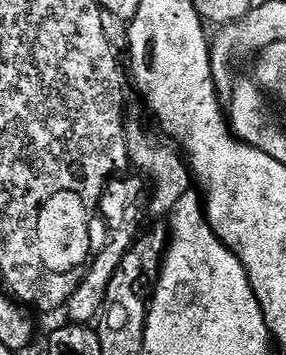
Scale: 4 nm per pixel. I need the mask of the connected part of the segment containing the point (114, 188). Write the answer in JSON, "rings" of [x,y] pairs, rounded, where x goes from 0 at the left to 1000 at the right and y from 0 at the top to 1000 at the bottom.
{"rings":[[[416,496],[409,504],[374,510],[371,530],[350,546],[360,611],[353,620],[364,625],[378,673],[367,696],[311,738],[308,755],[297,761],[297,769],[304,766],[301,783],[290,777],[276,789],[259,828],[245,834],[245,845],[224,862],[224,882],[245,890],[234,896],[248,907],[315,910],[339,896],[350,865],[364,854],[364,820],[378,820],[378,797],[392,797],[392,775],[406,763],[406,752],[420,752],[420,730],[434,730],[434,718],[486,665],[483,586],[493,592],[503,577],[503,544],[497,555],[497,515],[503,518],[503,510],[493,496],[465,496]]]}

